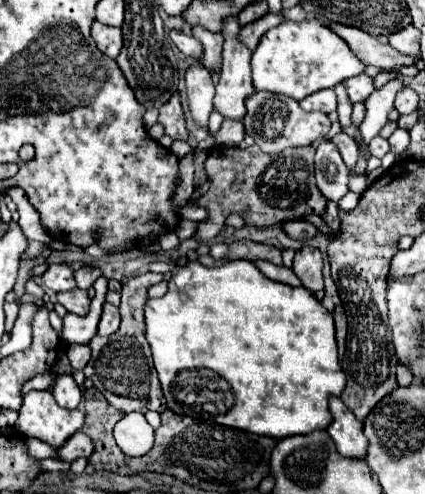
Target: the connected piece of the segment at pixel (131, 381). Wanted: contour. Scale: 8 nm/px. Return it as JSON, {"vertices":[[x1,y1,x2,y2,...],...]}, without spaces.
{"vertices":[[144,273,138,277,132,277,122,287,122,303,120,303,120,315,122,323,120,329,108,337,98,337,94,343,90,341,92,359,84,369,86,379,94,383,94,387,108,399,108,403,124,413,130,411,164,411,166,399,162,395,160,381,156,377,156,369,152,363,150,345,144,337,144,303,146,303,146,289,154,283,162,281,160,273]]}

